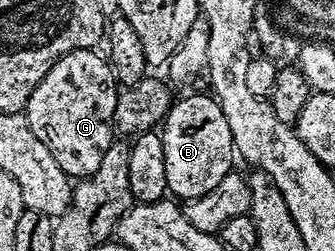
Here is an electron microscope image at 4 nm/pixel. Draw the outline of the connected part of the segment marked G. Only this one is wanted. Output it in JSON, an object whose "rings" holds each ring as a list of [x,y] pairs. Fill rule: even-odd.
{"rings":[[[95,49],[75,50],[59,58],[50,68],[50,72],[46,72],[38,88],[34,88],[26,107],[26,121],[30,132],[46,151],[51,165],[58,167],[72,180],[88,178],[94,172],[98,172],[102,156],[106,156],[106,152],[114,145],[112,125],[114,90],[110,85],[110,74],[106,69],[105,59],[101,55],[99,58],[96,53]]]}

